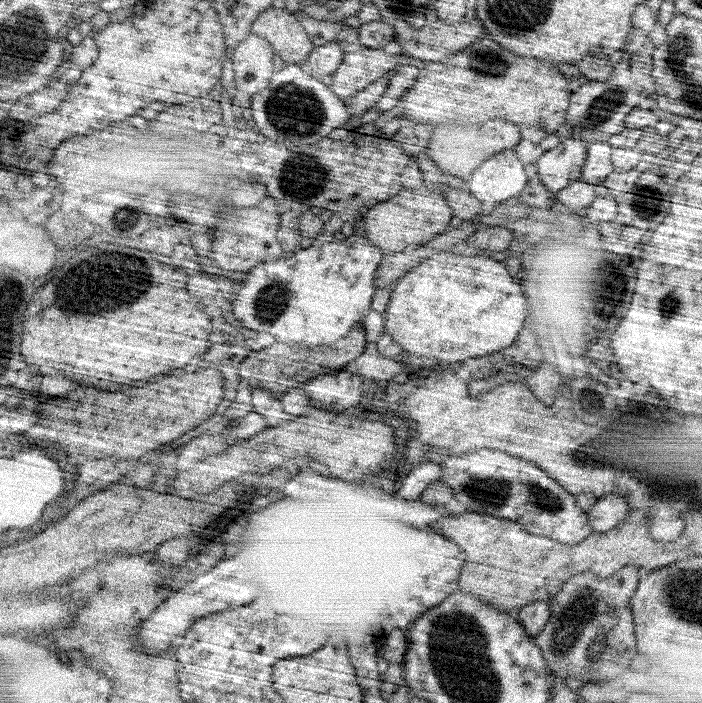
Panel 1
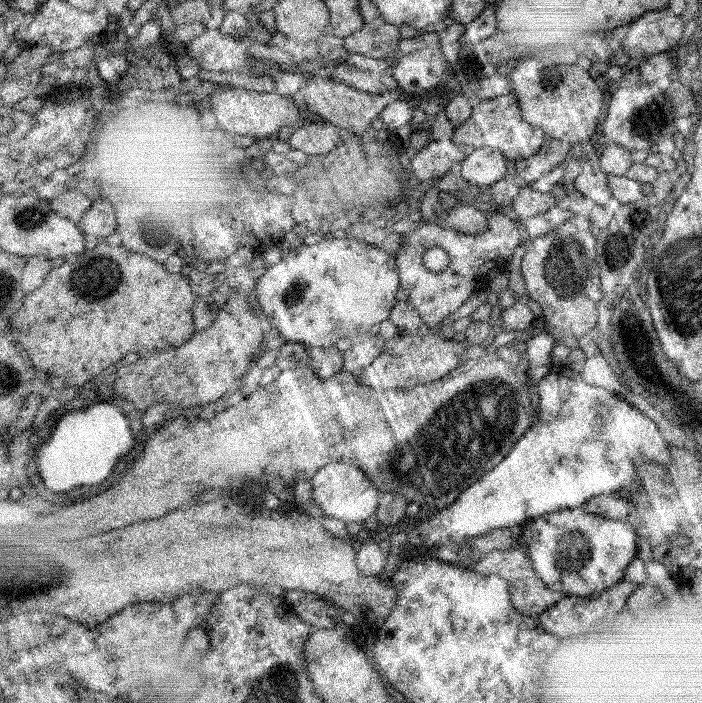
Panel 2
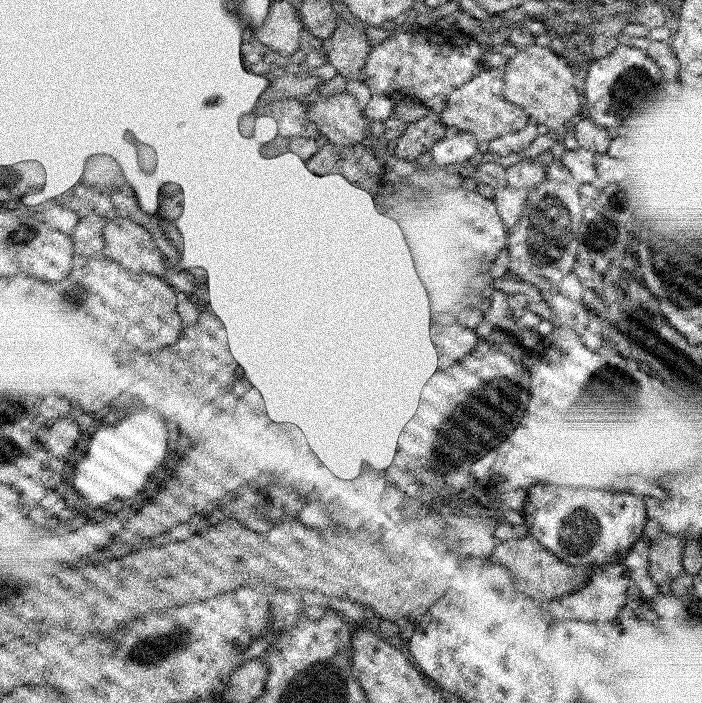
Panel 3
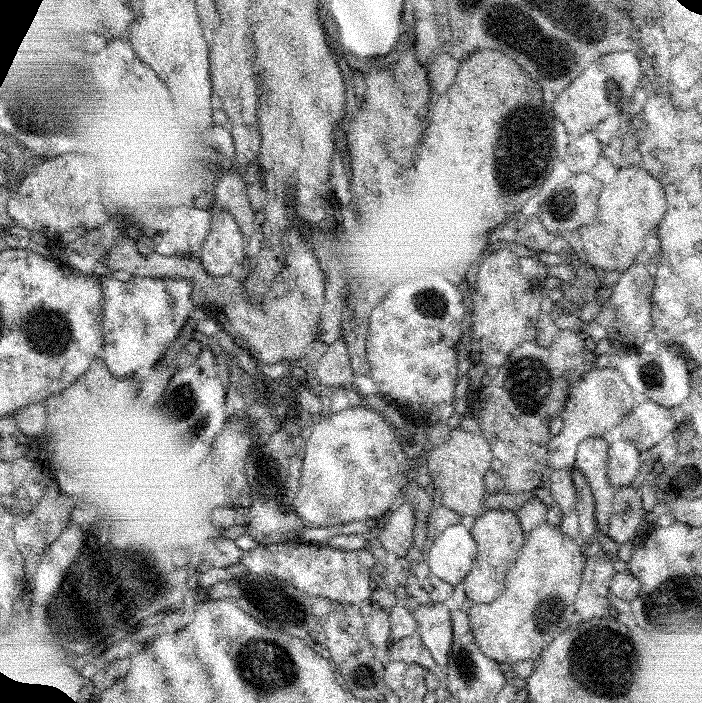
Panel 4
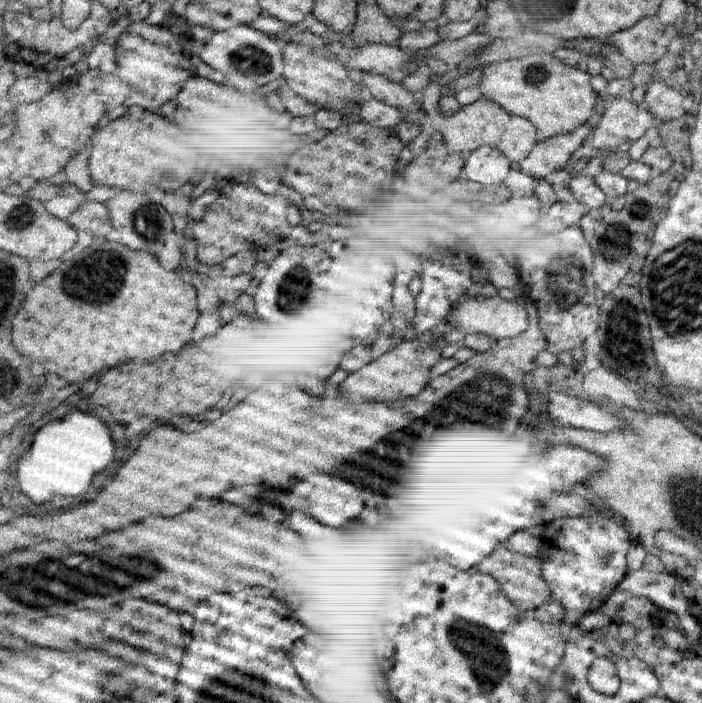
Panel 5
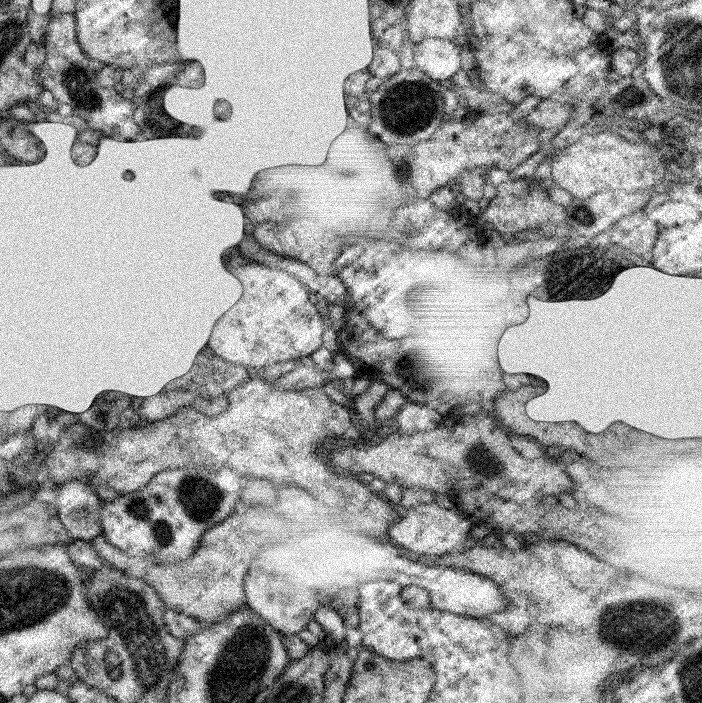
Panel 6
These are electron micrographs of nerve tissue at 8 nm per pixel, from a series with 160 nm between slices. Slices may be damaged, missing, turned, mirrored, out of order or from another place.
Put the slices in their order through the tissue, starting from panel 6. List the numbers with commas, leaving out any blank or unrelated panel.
6, 1, 4, 5, 2, 3

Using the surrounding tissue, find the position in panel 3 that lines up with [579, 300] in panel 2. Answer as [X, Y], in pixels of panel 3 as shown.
[566, 277]

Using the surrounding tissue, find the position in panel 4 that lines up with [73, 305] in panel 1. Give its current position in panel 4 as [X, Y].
[509, 118]

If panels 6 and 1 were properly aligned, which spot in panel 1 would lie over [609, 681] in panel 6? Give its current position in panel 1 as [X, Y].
[92, 681]

